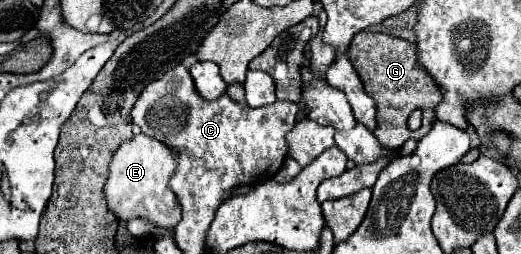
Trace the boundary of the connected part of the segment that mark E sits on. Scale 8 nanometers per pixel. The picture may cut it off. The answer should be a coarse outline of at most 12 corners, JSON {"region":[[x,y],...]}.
{"region":[[144,133],[124,141],[104,187],[118,219],[180,221],[174,153]]}

